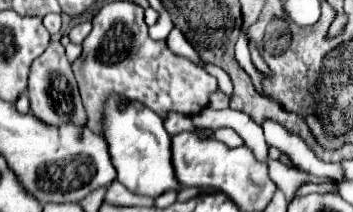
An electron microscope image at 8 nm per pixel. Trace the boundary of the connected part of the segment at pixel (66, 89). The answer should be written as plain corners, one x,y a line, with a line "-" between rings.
50,42
50,46
44,50
44,54
40,54
32,62
30,78
28,78
28,96
30,96
32,114
42,118
44,122
50,122
54,126
62,126
68,122
86,124
86,114
84,114
84,108
80,102
72,64
68,62
64,46
60,42

